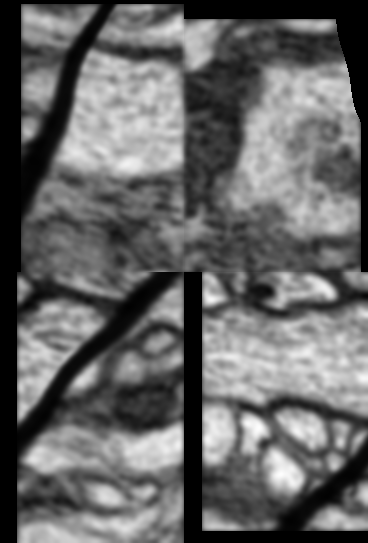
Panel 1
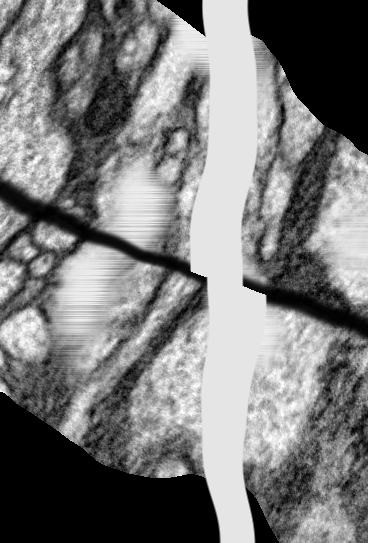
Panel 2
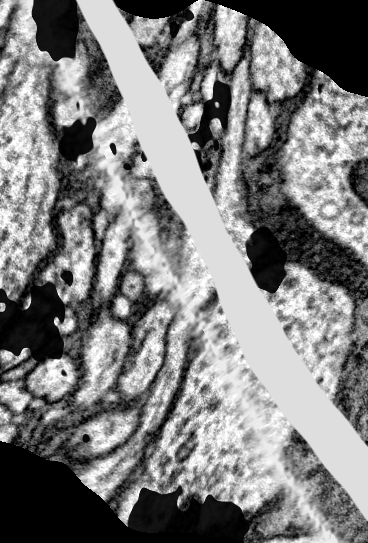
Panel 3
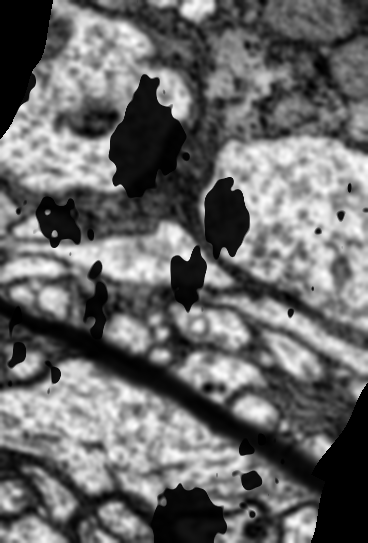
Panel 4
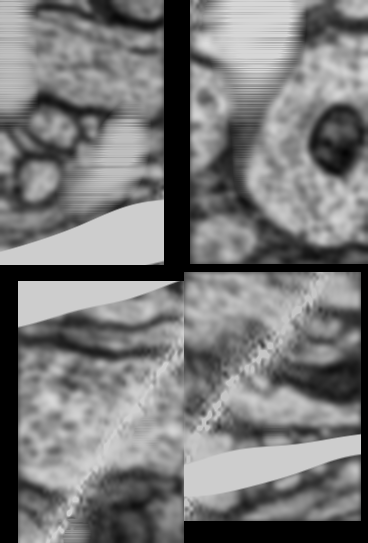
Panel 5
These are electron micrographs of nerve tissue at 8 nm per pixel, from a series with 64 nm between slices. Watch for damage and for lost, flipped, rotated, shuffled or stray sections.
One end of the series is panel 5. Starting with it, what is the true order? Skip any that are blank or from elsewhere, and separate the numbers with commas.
5, 3, 4, 1, 2

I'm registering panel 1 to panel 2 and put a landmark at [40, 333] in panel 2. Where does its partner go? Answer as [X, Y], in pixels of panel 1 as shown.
[290, 493]

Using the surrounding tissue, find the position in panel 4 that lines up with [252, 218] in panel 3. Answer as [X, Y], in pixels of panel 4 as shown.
[144, 231]

